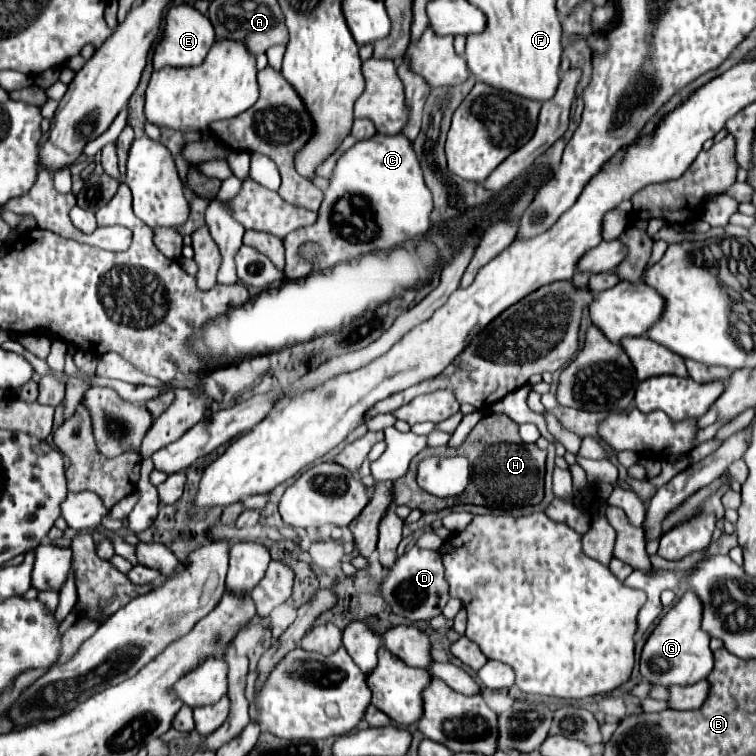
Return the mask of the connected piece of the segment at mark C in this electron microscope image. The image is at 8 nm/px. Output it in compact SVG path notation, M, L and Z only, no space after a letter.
M377 133L371 139L359 141L339 157L331 177L331 185L325 191L323 203L319 207L317 223L311 227L293 231L283 239L285 257L287 257L285 277L289 281L303 279L313 271L335 267L337 263L357 259L363 253L389 251L409 239L415 239L417 235L425 235L431 227L431 219L429 219L431 209L433 209L433 201L431 201L429 189L425 187L421 165L413 153L411 141L403 137L403 133L397 133L397 135Z

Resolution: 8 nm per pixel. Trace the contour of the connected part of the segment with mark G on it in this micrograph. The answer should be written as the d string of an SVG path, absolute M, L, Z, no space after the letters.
M687 591L659 621L659 625L649 635L641 653L641 675L653 685L693 685L707 679L714 666L714 655L709 649L709 633L701 629L703 605L695 591Z

